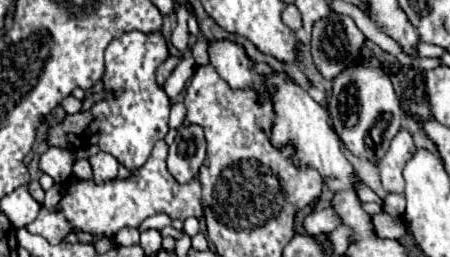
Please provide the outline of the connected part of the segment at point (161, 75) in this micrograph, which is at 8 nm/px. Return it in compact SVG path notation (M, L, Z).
M170 56L156 70L156 81L163 85L166 79L170 76L175 67L179 64L181 58L179 56Z

